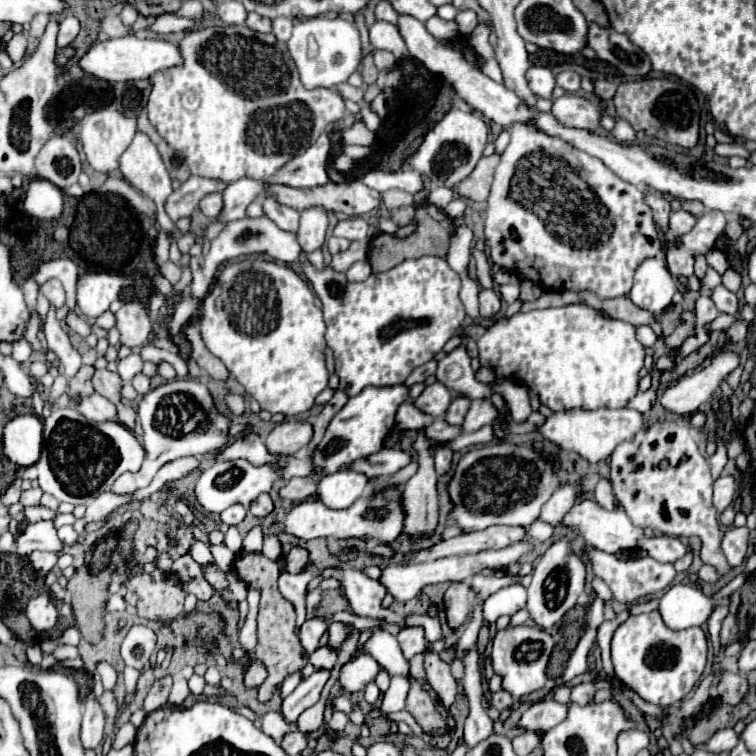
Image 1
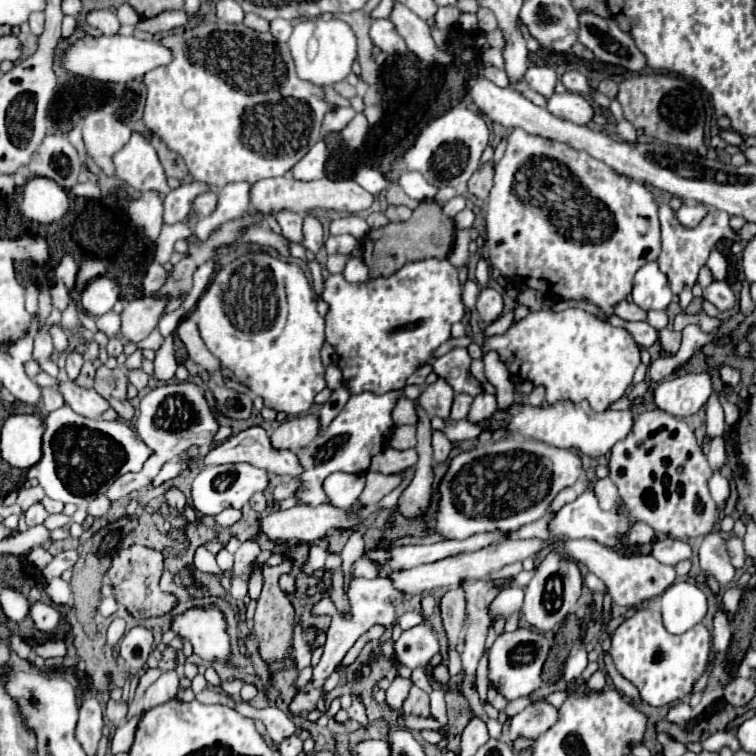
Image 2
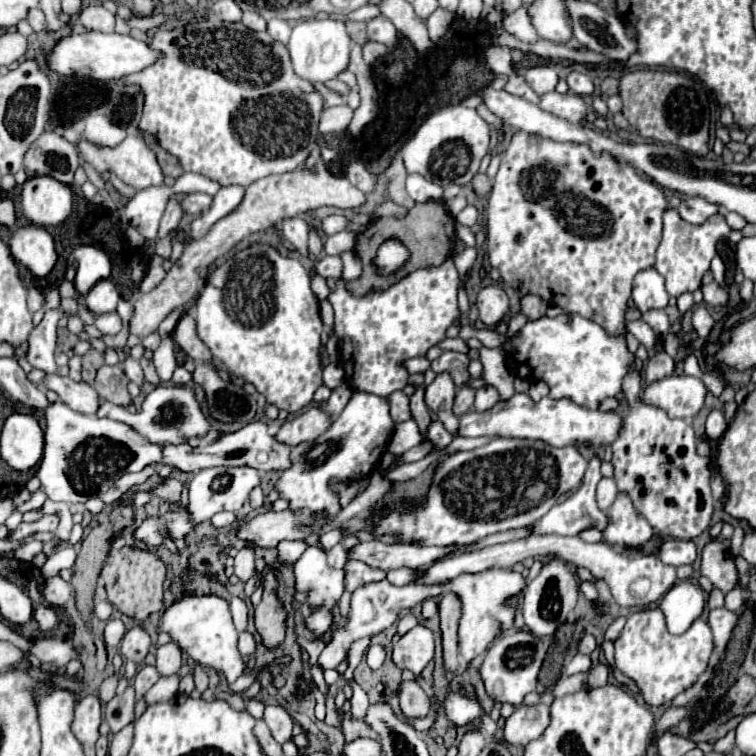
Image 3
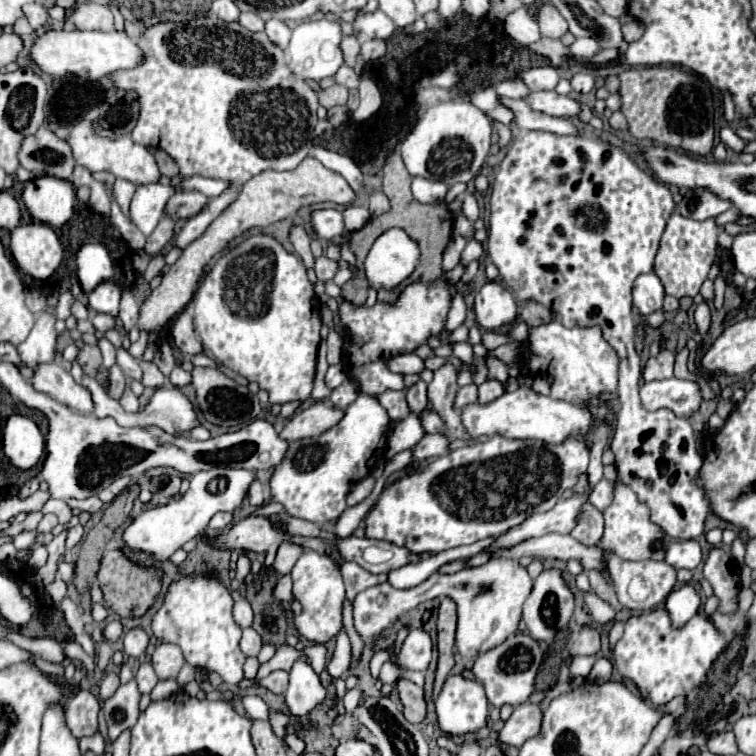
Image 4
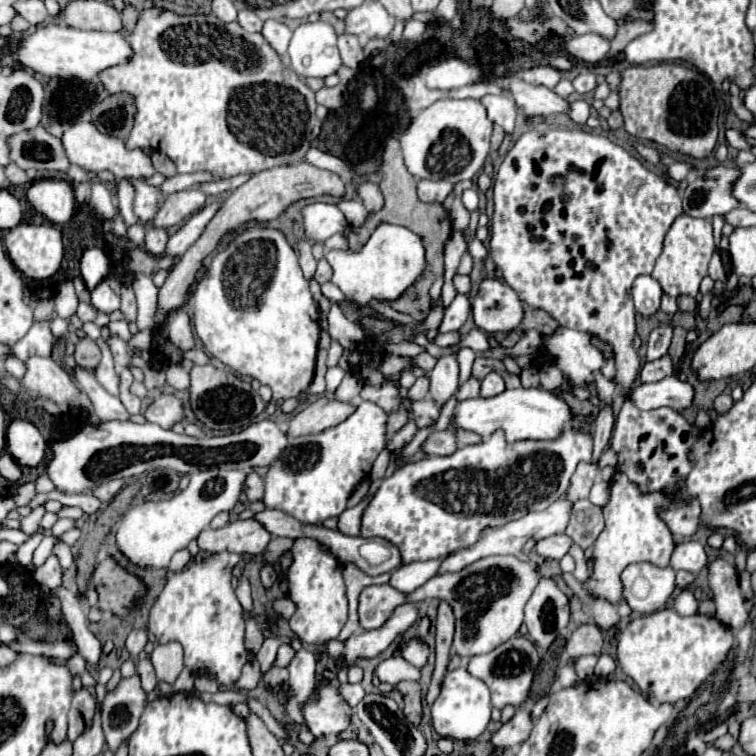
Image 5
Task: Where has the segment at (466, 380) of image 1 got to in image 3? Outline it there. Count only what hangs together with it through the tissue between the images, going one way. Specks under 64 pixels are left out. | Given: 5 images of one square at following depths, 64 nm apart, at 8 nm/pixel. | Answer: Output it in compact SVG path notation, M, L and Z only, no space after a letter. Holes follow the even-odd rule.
M444 352L440 358L432 360L430 368L440 374L440 372L450 372L452 378L454 378L454 384L460 388L460 386L466 386L466 380L470 378L468 374L468 356L466 354L460 354L460 352Z

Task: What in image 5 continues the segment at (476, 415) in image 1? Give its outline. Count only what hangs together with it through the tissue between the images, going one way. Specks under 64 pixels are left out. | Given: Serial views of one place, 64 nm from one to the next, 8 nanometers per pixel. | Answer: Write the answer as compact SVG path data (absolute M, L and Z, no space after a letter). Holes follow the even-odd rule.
M496 372L486 374L486 378L482 380L480 396L496 396L500 392L504 392L504 378L500 378L500 374Z

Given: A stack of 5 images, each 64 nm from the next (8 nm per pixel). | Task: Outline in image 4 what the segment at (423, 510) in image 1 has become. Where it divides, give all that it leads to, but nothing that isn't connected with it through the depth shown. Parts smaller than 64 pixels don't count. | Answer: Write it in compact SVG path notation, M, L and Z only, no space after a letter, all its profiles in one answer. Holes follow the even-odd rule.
M418 380L412 388L406 390L406 402L410 406L410 410L414 414L420 414L426 406L428 406L428 398L426 398L426 382Z

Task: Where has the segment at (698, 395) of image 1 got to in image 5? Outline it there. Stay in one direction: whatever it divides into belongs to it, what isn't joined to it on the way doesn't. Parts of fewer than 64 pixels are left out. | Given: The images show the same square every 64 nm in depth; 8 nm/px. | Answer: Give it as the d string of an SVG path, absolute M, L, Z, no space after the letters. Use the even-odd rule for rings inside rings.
M674 376L652 384L640 384L630 390L630 400L640 410L654 410L660 406L668 406L680 412L692 404L692 398L694 398L692 386Z

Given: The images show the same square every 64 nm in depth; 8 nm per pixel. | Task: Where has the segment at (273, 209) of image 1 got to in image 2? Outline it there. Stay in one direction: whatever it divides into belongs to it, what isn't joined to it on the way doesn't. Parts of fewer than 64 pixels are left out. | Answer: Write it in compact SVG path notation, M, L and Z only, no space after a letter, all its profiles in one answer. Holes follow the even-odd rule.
M280 212L276 214L276 220L282 228L282 234L284 238L288 238L290 242L298 242L302 244L302 216L300 214L294 214L294 212Z

